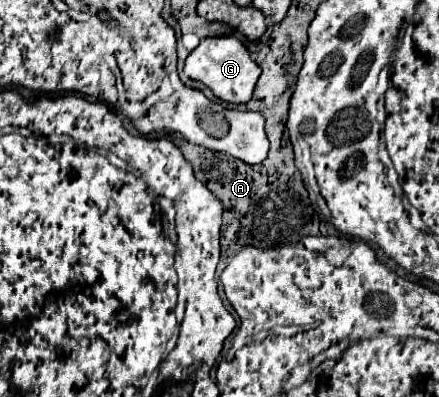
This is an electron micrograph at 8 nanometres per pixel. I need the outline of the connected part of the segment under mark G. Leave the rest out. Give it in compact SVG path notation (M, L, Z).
M214 36L214 38L200 40L198 48L190 52L184 64L184 74L190 80L202 82L212 90L216 98L228 104L246 104L252 98L260 72L262 72L260 66L250 58L246 46L234 36Z

